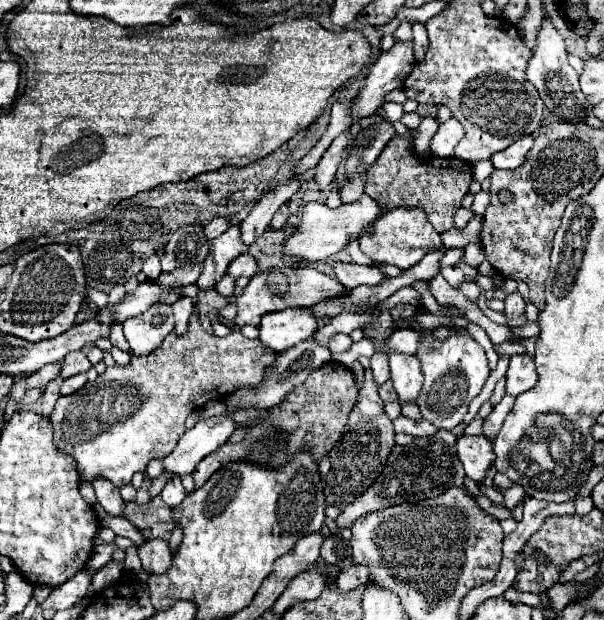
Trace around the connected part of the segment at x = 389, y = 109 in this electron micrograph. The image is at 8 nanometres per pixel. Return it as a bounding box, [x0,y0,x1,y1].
[383,102,403,122]

